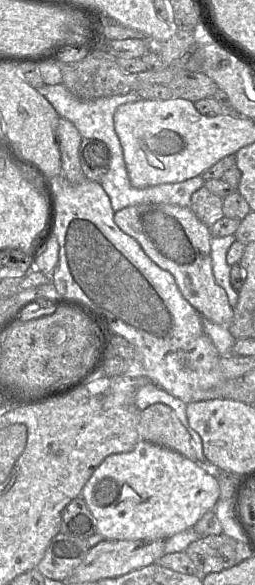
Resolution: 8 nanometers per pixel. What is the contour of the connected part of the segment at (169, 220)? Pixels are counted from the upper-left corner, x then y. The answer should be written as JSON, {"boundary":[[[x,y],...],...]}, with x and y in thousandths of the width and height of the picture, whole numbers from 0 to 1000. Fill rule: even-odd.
{"boundary":[[[643,347],[522,350],[455,361],[447,379],[549,417],[604,450],[678,470],[714,504],[792,542],[871,557],[902,556],[918,528],[898,518],[886,497],[839,475],[827,393],[745,354]]]}

